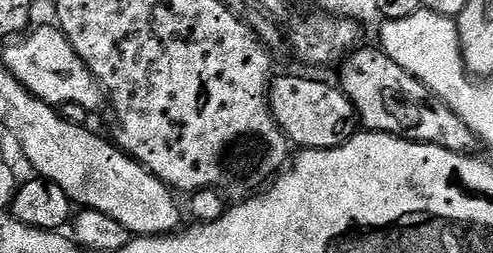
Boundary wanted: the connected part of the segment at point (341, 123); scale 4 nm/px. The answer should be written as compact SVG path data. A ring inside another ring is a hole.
M307 77L274 78L269 90L271 114L292 146L299 145L300 150L336 149L355 136L359 125L357 111L342 89L331 85Z

